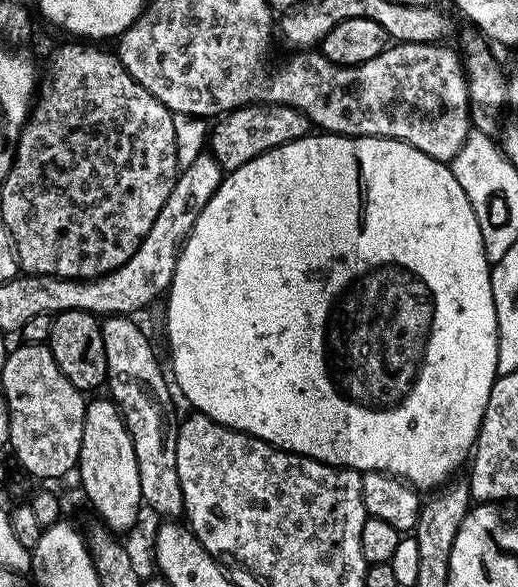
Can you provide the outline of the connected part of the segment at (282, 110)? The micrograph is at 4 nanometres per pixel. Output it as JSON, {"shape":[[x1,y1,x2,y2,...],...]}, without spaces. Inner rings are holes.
{"shape":[[247,103,245,107,236,107,226,112,215,123,218,124,215,127,213,124,208,135,208,151,226,173,240,169,240,165,248,165,248,161,280,145,303,139,312,131,309,117,300,113,300,109,279,103]]}

